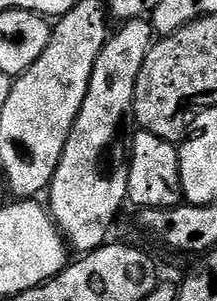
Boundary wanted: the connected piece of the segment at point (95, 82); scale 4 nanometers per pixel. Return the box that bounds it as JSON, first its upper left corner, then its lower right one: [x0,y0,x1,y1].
[49,18,157,252]

